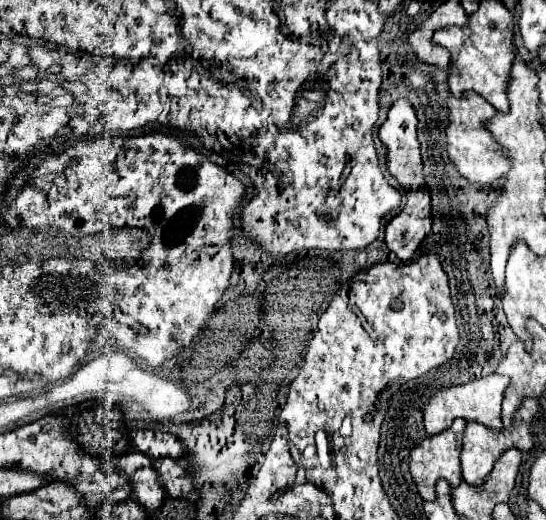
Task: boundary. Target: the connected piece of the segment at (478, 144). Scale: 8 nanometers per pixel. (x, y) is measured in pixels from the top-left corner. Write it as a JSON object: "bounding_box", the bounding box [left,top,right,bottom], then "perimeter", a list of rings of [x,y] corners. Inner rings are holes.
{"bounding_box":[445,91,509,185],"perimeter":[[[465,91],[459,99],[451,95],[447,99],[447,107],[449,107],[449,125],[445,129],[447,153],[449,159],[457,165],[457,171],[465,179],[483,185],[489,185],[505,177],[505,171],[509,171],[509,159],[501,155],[501,147],[497,147],[497,143],[493,143],[493,139],[489,139],[489,133],[483,129],[485,119],[489,119],[489,115],[495,113],[495,107],[473,91]]]}

